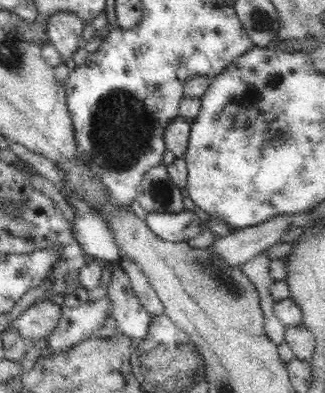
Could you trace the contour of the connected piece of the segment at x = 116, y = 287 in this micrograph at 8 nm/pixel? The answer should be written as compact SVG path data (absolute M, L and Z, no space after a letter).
M114 263L107 296L111 300L111 315L116 319L118 331L131 338L136 344L146 337L152 320L133 291L129 276Z

